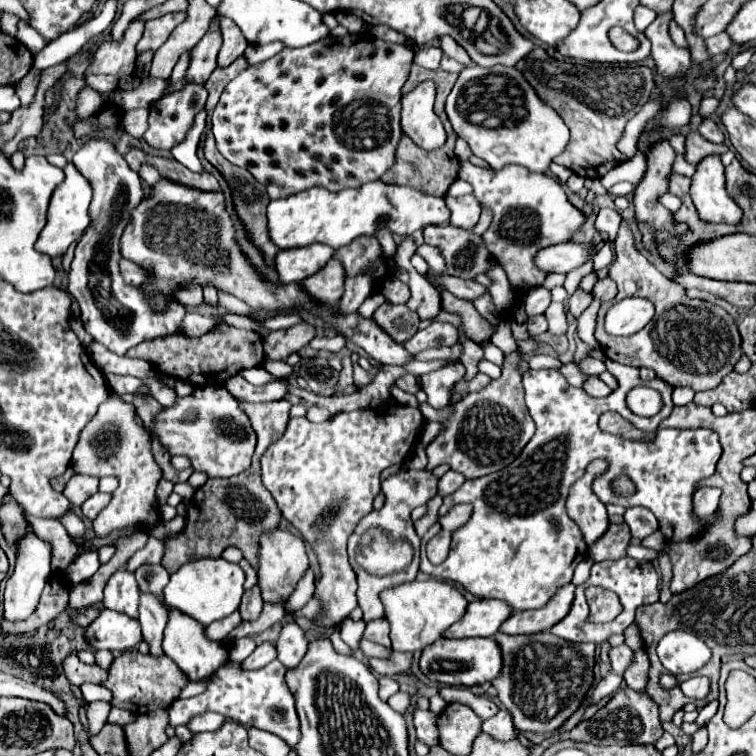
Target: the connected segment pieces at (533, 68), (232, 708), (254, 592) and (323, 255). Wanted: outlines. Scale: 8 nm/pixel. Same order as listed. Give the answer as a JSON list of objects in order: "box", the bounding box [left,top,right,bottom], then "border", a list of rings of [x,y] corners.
[{"box":[515,46,655,178],"border":[[[535,46],[527,58],[521,58],[515,68],[535,86],[535,92],[547,106],[551,106],[563,122],[567,122],[567,128],[571,130],[571,138],[563,154],[559,154],[553,162],[571,168],[575,174],[583,178],[599,178],[605,172],[609,172],[613,166],[623,162],[625,158],[621,152],[615,148],[615,142],[619,140],[625,124],[641,110],[641,106],[651,98],[651,92],[655,88],[655,78],[653,70],[649,66],[629,66],[629,68],[611,68],[611,66],[593,66],[593,64],[573,64],[565,60],[555,60],[547,56],[547,52],[541,46]]]},{"box":[169,660,299,748],"border":[[[273,660],[259,670],[243,670],[241,662],[227,662],[227,666],[219,668],[213,674],[203,694],[185,700],[177,698],[175,704],[169,706],[171,726],[187,726],[191,718],[203,712],[219,712],[225,718],[243,724],[245,728],[259,726],[261,730],[279,736],[291,748],[295,748],[295,744],[299,742],[299,716],[295,710],[295,696],[285,682],[285,672],[287,668],[279,660]]]},{"box":[239,586,263,620],"border":[[[253,586],[251,592],[245,592],[245,598],[241,600],[239,612],[243,616],[243,620],[255,620],[259,618],[261,610],[263,610],[263,596],[261,596],[261,586]]]},{"box":[275,244,333,284],"border":[[[311,244],[307,248],[295,248],[295,250],[281,250],[275,258],[279,282],[295,284],[313,276],[329,262],[331,254],[333,250],[325,244]]]}]

